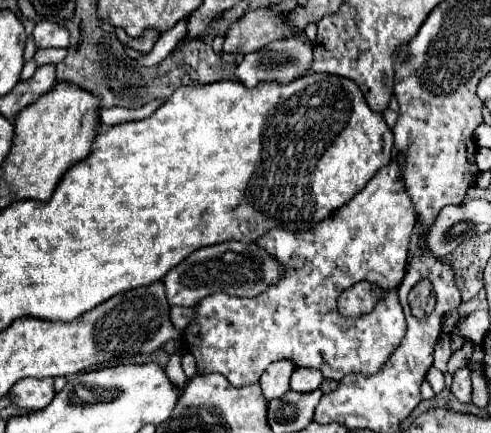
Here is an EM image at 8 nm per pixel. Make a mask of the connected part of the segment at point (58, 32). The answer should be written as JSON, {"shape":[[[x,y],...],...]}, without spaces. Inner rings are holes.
{"shape":[[[43,19],[35,25],[33,37],[35,37],[35,45],[39,49],[41,47],[67,47],[69,45],[69,31],[61,23],[49,21],[49,19]]]}

